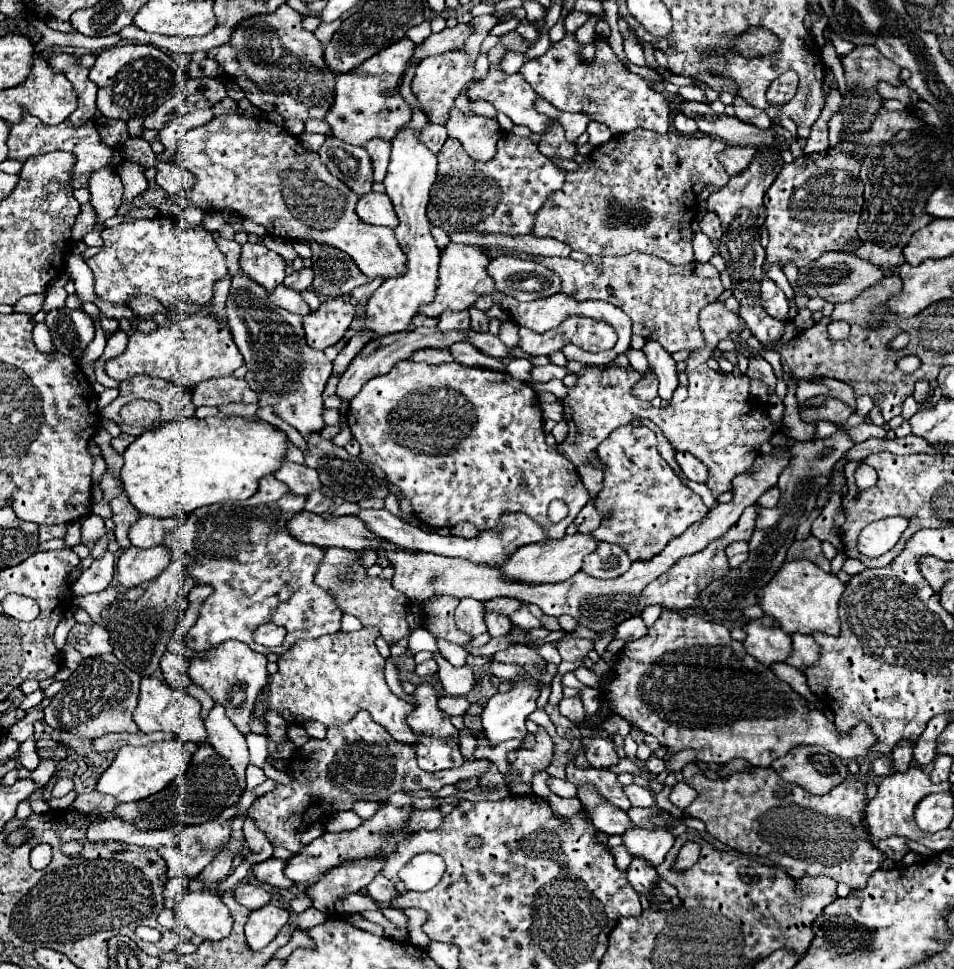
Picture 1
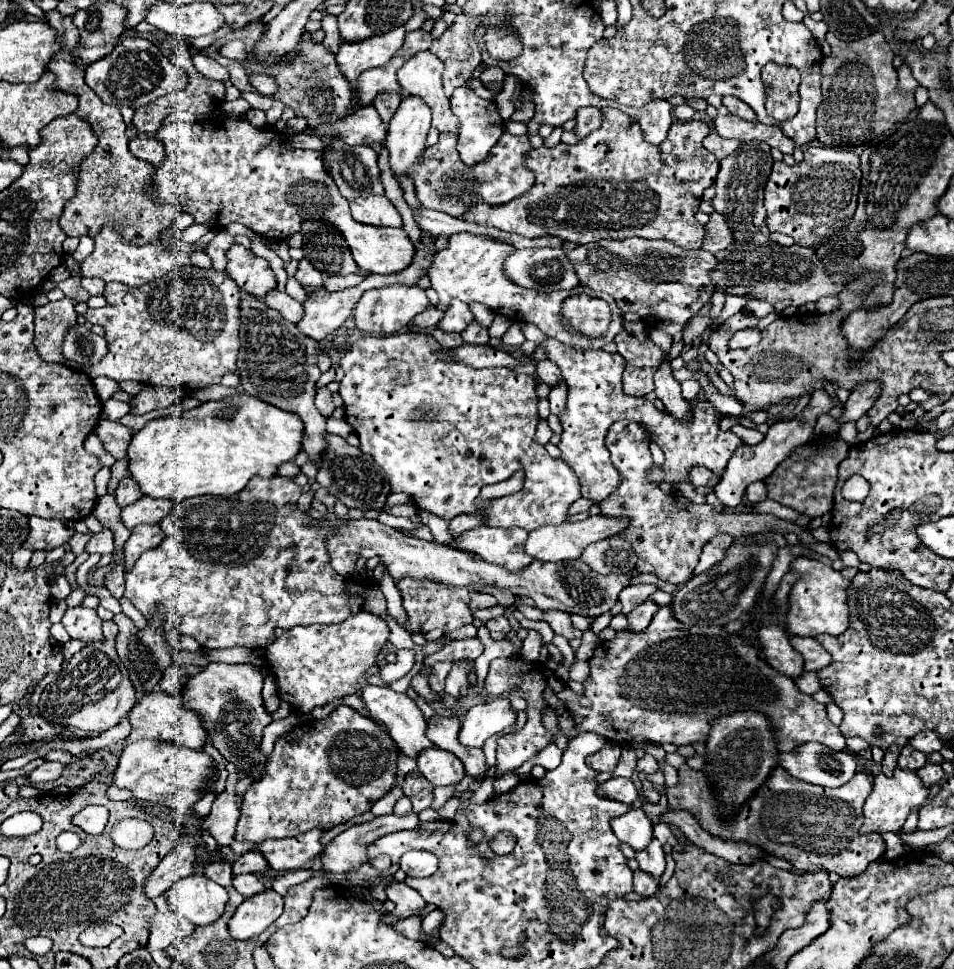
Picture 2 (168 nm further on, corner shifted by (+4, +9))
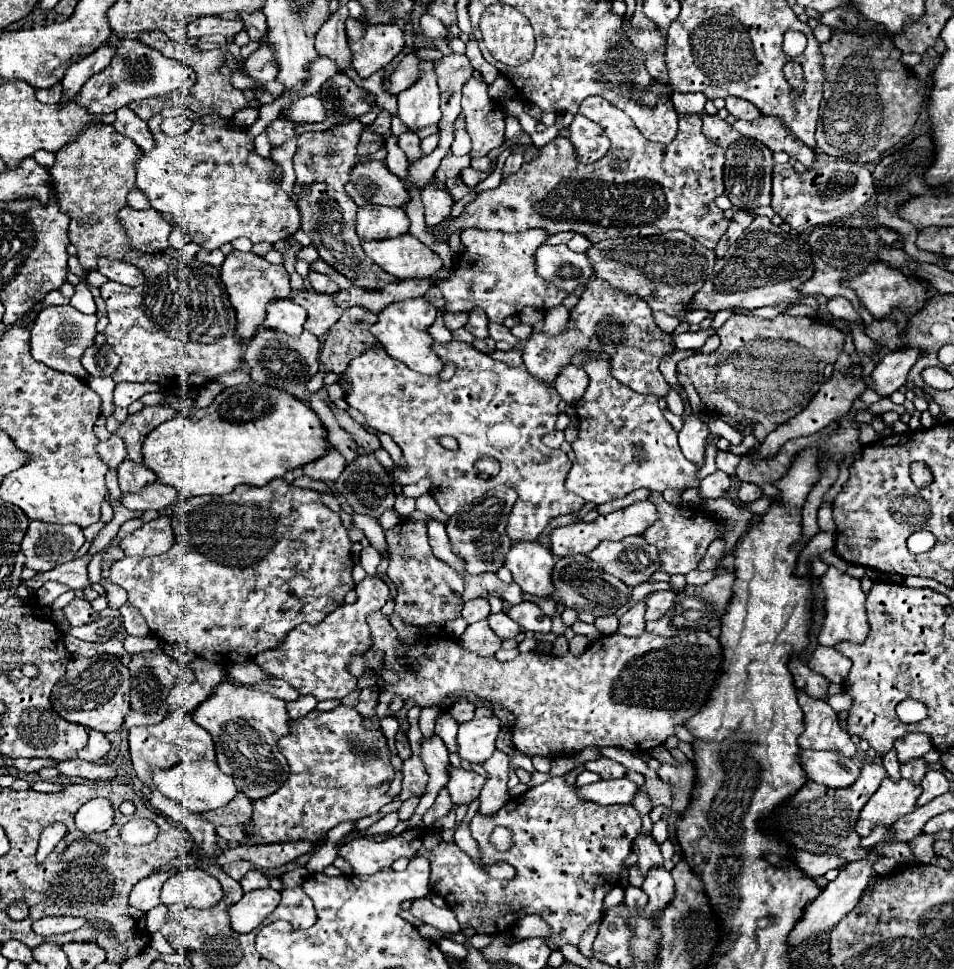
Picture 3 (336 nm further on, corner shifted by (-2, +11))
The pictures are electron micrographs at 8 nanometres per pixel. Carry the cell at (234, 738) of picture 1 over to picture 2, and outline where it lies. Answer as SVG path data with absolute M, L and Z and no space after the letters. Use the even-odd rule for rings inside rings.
M226 759L226 771L228 771L226 789L220 795L216 795L210 815L202 819L202 827L216 839L220 847L230 845L234 841L236 823L240 819L240 799L236 795L236 783L242 781L240 777L242 771L230 759Z

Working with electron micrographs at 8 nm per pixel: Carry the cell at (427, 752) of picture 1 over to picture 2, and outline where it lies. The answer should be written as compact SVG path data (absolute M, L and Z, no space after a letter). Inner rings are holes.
M428 747L416 757L416 763L420 773L432 785L454 785L464 777L462 761L454 753L442 751L440 747Z

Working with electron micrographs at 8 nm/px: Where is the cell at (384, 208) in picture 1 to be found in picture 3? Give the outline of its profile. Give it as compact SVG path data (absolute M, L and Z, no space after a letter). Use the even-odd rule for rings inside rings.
M360 207L358 209L358 223L356 233L360 239L378 241L378 239L390 239L400 237L408 233L410 221L404 213L404 209L396 207Z

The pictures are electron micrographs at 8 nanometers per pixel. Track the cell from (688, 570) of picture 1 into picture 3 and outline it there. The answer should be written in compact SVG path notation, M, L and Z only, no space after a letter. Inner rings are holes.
M644 601L636 603L630 611L626 611L618 619L620 621L618 631L626 637L640 637L640 633L644 633L644 611L646 611L646 603Z

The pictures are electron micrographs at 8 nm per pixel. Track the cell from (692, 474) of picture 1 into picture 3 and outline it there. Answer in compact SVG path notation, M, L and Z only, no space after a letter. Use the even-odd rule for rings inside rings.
M714 471L706 479L700 481L700 495L706 499L718 499L724 497L730 487L730 477L722 471Z

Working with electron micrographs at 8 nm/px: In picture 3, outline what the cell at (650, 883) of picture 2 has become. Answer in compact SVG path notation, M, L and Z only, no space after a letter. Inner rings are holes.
M626 887L626 895L624 895L624 905L628 907L644 907L648 903L648 897L642 889L638 887Z

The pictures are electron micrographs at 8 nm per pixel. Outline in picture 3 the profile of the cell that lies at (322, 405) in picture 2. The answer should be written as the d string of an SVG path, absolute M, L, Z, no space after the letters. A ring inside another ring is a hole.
M334 409L334 413L336 413L338 423L340 423L346 431L350 431L352 437L356 439L356 443L358 443L358 451L360 451L360 453L374 453L374 451L380 449L380 441L378 441L378 437L376 437L374 433L368 433L368 431L366 431L362 425L358 425L356 421L352 421L352 419L348 417L346 411L342 411L342 409Z

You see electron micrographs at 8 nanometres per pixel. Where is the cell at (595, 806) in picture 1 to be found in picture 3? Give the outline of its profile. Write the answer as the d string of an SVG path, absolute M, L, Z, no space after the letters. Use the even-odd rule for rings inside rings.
M638 835L632 843L632 851L638 855L638 871L642 877L648 875L648 869L654 869L656 865L662 865L662 853L660 847L656 845L656 841L652 839L652 835Z

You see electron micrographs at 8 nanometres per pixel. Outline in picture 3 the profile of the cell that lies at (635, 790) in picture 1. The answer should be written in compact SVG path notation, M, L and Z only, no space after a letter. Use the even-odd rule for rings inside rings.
M622 777L622 779L608 779L608 781L598 781L590 785L582 785L580 797L584 801L596 801L596 805L614 805L614 803L630 803L636 795L636 785Z

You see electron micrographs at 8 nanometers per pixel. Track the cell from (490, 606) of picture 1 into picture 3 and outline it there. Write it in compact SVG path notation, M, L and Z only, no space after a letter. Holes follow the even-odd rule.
M484 597L466 601L464 607L462 607L462 617L466 619L466 623L482 621L482 619L486 619L488 615L490 615L490 603L488 603L488 599L484 599Z

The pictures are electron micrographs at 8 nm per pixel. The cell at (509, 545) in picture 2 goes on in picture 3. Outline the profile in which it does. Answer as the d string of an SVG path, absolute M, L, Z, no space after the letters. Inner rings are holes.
M512 543L512 549L506 555L506 569L510 569L514 581L522 587L524 593L550 599L554 593L552 569L554 557L540 543Z

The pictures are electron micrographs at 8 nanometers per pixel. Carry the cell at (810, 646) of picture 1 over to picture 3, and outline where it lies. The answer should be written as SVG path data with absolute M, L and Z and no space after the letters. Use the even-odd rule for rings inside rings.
M822 645L816 647L808 665L812 671L826 677L830 683L842 683L852 667L848 657L838 653L834 647L822 647Z

